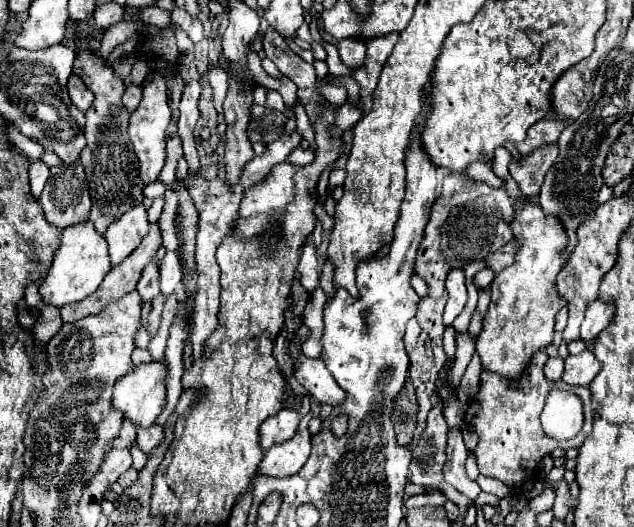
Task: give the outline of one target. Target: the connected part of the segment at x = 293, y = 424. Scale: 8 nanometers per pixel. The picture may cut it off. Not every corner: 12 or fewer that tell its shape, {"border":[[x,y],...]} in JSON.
{"border":[[282,408],[260,426],[262,448],[290,440],[300,414]]}

